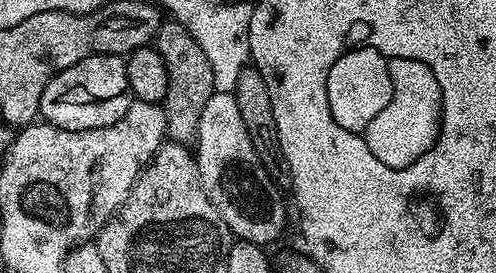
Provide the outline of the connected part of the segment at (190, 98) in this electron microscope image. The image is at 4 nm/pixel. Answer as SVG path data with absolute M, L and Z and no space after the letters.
M176 18L162 19L155 37L155 47L167 66L167 94L163 107L168 139L175 144L196 145L199 118L203 118L207 98L211 98L215 91L211 62L207 62L207 54L203 54L199 42L191 38L189 31Z

